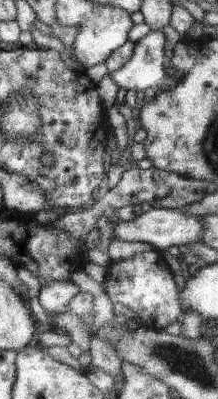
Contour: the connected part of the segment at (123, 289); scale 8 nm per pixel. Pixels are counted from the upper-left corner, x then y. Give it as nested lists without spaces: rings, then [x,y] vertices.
[[[151,250],[110,264],[102,284],[112,304],[118,303],[136,313],[141,321],[140,326],[160,331],[164,330],[164,326],[176,321],[181,314],[180,302],[177,300],[179,289],[172,276],[160,253]]]

